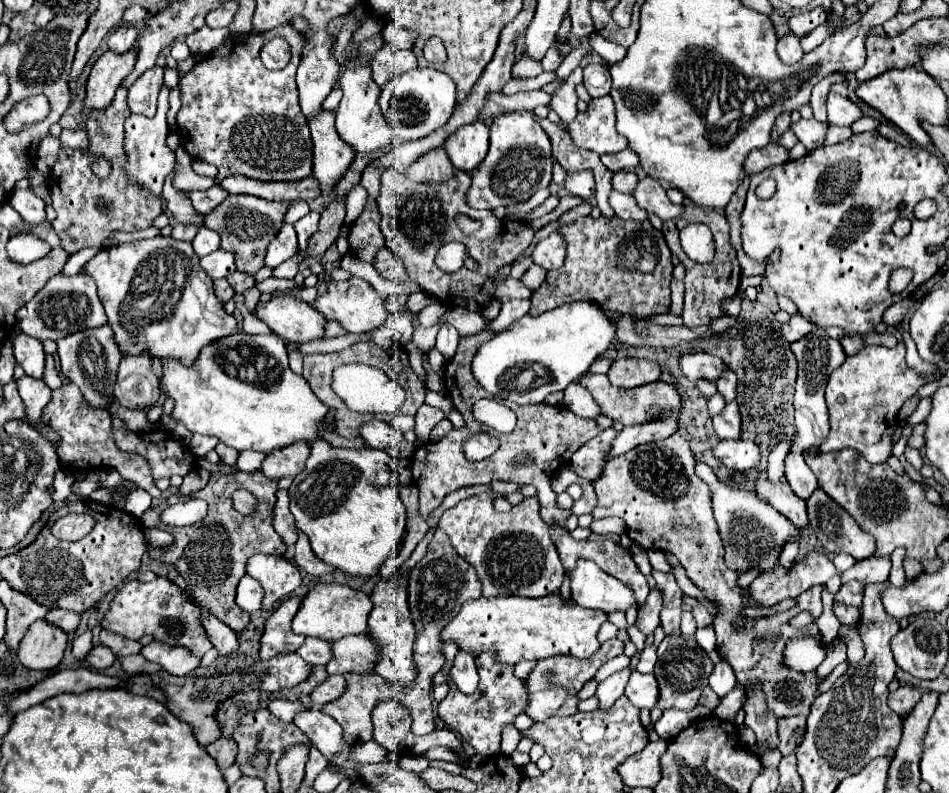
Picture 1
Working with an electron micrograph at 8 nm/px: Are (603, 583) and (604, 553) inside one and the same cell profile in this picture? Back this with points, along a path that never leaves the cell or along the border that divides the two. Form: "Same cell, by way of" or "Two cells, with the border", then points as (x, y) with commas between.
Two cells, with the border (566, 572), (577, 568), (579, 560), (592, 560), (603, 572), (614, 576), (617, 580), (622, 580), (627, 586), (630, 586), (639, 606)

